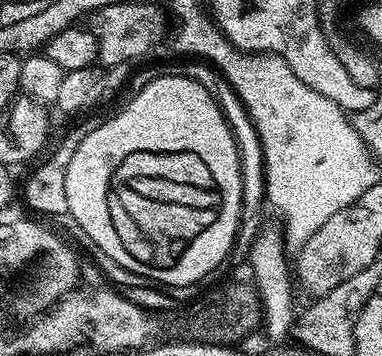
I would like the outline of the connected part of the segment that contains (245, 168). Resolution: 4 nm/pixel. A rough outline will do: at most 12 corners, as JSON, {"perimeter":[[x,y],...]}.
{"perimeter":[[204,61],[181,74],[215,96],[238,145],[241,215],[229,264],[249,258],[262,228],[265,161],[242,100]]}

